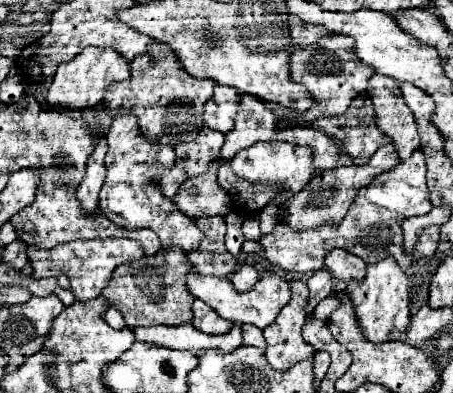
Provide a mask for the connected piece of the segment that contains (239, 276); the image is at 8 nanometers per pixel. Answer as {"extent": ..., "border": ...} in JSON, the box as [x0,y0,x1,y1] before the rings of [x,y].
{"extent":[229,263,259,293],"border":[[[245,263],[237,273],[233,273],[233,275],[229,277],[229,281],[233,283],[235,291],[239,291],[239,293],[251,291],[251,287],[259,281],[259,271],[257,271],[253,265],[247,265],[247,263]]]}

